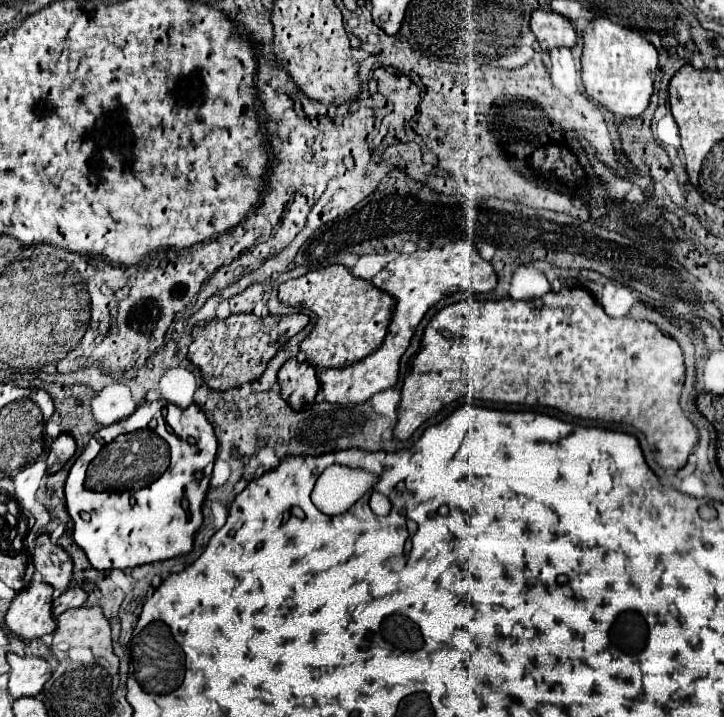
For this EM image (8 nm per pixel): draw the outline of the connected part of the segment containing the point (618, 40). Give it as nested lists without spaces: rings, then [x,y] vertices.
[[[595,18],[583,30],[581,66],[587,96],[615,116],[637,118],[649,106],[649,98],[653,92],[653,76],[657,70],[657,50],[641,34],[627,30],[611,22],[609,18]]]

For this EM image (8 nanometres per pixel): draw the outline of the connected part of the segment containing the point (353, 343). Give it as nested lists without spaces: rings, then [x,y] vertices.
[[[333,264],[283,282],[279,286],[279,300],[287,306],[309,308],[317,314],[317,324],[301,342],[301,350],[307,354],[307,362],[319,368],[347,366],[375,352],[387,336],[395,310],[393,296],[377,290],[363,278],[355,278],[343,264]]]

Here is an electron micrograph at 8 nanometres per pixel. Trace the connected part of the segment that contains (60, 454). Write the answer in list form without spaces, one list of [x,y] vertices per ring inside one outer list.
[[[69,434],[57,436],[51,446],[49,446],[49,456],[47,456],[47,470],[57,472],[63,468],[63,464],[73,456],[75,452],[75,440]]]

